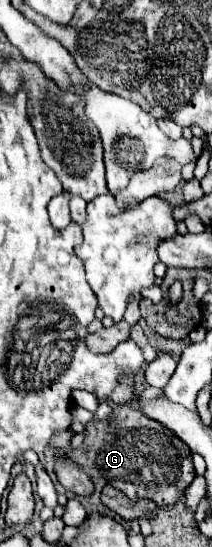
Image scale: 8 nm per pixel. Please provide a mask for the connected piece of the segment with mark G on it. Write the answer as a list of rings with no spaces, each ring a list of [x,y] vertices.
[[[116,407],[116,409],[112,409],[112,413],[108,417],[112,417],[112,423],[114,423],[112,429],[104,423],[104,419],[86,423],[84,441],[78,449],[72,449],[72,445],[70,445],[70,439],[74,435],[70,429],[52,435],[50,445],[44,453],[44,465],[55,485],[57,494],[65,495],[68,499],[73,498],[73,493],[60,485],[54,472],[56,455],[60,452],[70,459],[74,459],[94,481],[94,493],[90,497],[80,500],[87,513],[114,515],[108,507],[102,505],[100,500],[104,485],[112,485],[112,487],[120,489],[130,501],[146,499],[146,501],[156,503],[158,507],[176,503],[180,493],[196,477],[190,449],[178,437],[174,437],[168,429],[164,429],[160,423],[150,421],[136,409]]]

